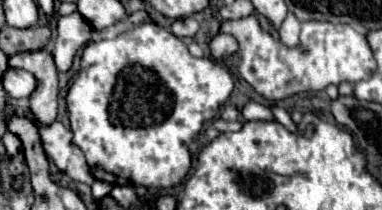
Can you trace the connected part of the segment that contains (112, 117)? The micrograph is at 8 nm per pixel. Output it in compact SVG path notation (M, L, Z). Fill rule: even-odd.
M140 23L114 39L94 41L84 47L78 77L66 97L72 143L82 149L94 179L110 185L170 189L190 171L190 143L198 137L204 123L218 115L220 105L230 93L232 77L226 67L214 63L210 57L192 57L186 45L164 27L158 27L156 23Z

